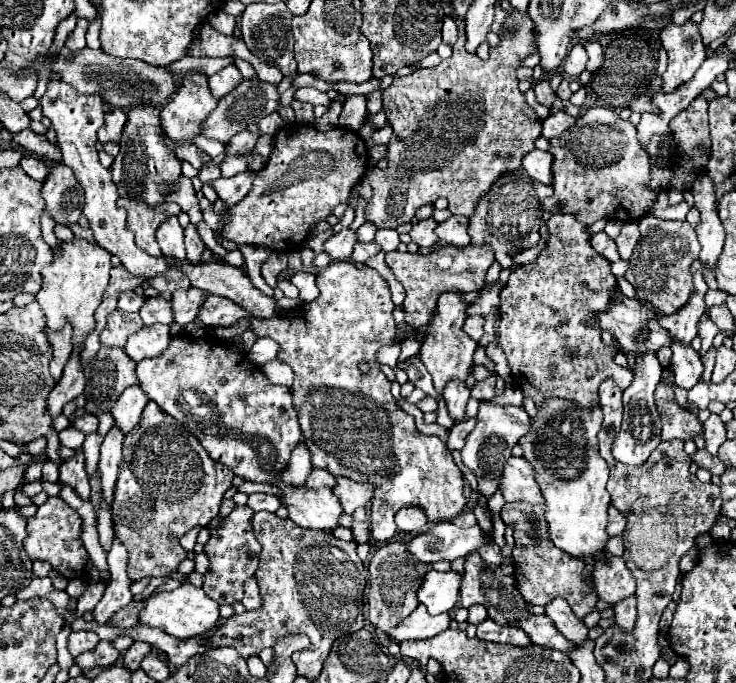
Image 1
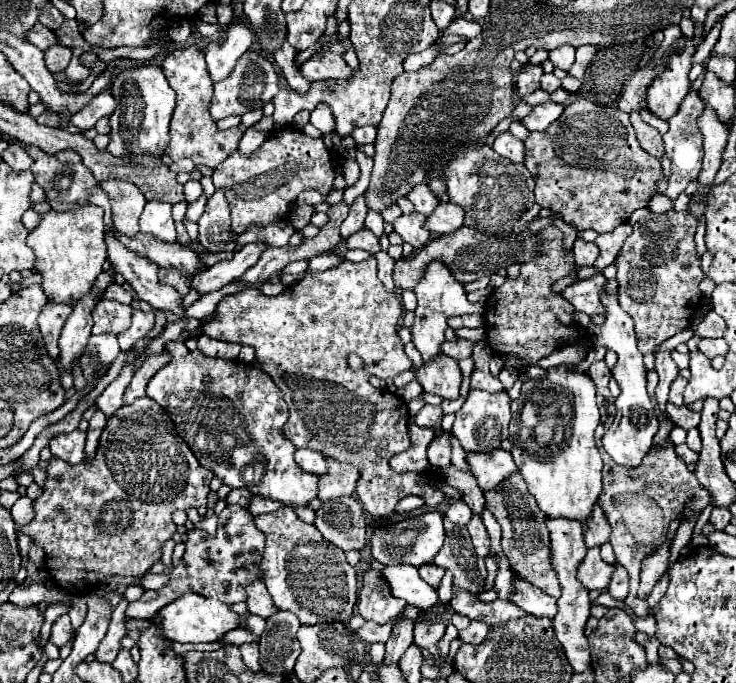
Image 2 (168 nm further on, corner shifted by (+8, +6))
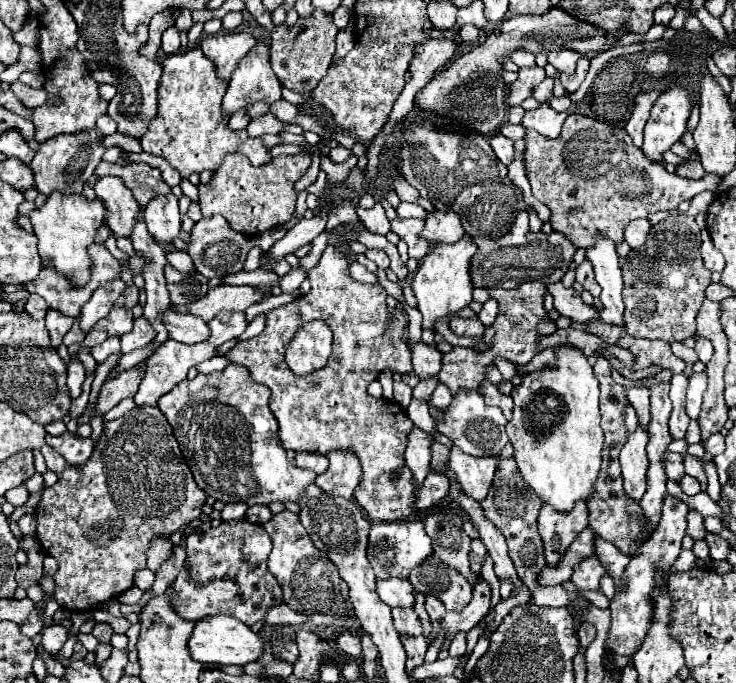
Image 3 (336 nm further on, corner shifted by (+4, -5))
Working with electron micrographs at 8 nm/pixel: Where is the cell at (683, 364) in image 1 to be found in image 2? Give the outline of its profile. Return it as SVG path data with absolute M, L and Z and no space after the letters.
M676 376L676 380L674 380L672 386L670 386L670 402L674 402L676 406L682 406L682 404L684 404L684 400L682 400L682 392L684 392L686 382L688 382L686 378Z

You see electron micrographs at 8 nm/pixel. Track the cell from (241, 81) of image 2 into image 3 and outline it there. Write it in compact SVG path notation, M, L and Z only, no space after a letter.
M256 41L252 51L238 63L228 83L224 113L230 115L256 101L272 105L280 99L280 93L282 85L270 67L270 47L264 41Z

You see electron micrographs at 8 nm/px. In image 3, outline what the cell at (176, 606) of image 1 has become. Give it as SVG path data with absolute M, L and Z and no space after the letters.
M218 615L218 617L210 617L210 619L202 619L196 623L192 637L188 641L190 653L196 661L200 663L218 663L218 665L248 665L254 663L262 657L266 645L260 639L260 635L252 633L248 625L244 625L242 621L230 617L230 615Z

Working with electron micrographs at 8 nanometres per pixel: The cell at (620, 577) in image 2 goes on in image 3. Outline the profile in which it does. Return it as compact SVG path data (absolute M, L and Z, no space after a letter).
M600 535L594 537L594 555L602 561L606 571L614 577L616 587L622 585L622 571L626 569L626 563L630 561L628 555L624 555L618 547L614 547L610 541L602 539Z

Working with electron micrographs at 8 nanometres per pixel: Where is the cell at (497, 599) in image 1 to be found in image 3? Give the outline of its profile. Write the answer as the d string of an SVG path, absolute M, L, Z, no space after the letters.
M434 511L428 513L422 523L426 535L432 539L434 553L450 567L458 569L470 583L476 583L478 577L470 575L468 551L470 551L470 537L462 531L462 517L458 513L444 513Z

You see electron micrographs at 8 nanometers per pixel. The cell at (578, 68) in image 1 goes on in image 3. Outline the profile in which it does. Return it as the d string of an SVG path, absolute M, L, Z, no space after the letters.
M560 49L560 51L550 51L548 53L548 63L552 63L556 67L556 71L562 71L562 73L574 73L576 69L576 61L580 59L582 55L572 51L572 49Z

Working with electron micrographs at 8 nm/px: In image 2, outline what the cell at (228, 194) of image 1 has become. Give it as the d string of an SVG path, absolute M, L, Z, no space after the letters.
M218 188L216 194L206 202L206 210L198 220L200 244L210 252L234 252L236 238L230 228L230 208L224 198L224 190Z

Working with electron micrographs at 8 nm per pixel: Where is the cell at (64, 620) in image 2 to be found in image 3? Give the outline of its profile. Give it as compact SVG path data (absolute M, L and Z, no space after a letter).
M50 625L50 627L42 629L42 647L50 655L56 655L62 649L66 639L68 639L68 629L62 625Z

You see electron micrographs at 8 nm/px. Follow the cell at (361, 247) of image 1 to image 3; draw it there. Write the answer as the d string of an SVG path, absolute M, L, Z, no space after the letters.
M368 249L366 251L366 257L372 259L382 269L388 269L388 265L390 265L390 259L388 259L388 255L382 249Z

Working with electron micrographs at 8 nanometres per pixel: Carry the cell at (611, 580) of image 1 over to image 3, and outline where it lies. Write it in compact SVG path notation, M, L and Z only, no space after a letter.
M588 557L588 559L584 559L584 561L580 561L576 567L574 567L574 571L572 571L572 581L574 581L574 585L578 587L578 589L582 589L582 591L588 591L588 589L592 589L592 591L598 591L600 587L598 587L598 581L600 581L600 577L606 573L606 569L602 567L602 563L596 559L596 557Z

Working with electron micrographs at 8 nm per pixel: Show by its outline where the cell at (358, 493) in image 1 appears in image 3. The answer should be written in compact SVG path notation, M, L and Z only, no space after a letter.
M338 449L330 451L326 457L330 459L330 467L326 469L326 473L316 477L316 485L330 495L340 495L350 499L362 475L362 467L356 453Z

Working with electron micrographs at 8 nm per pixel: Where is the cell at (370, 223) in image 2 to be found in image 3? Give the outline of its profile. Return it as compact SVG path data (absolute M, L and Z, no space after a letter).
M376 203L372 209L362 209L360 205L356 207L356 213L360 217L360 221L366 225L368 231L372 233L380 233L380 235L386 235L390 231L390 221L388 217L384 215L384 209L380 203Z

